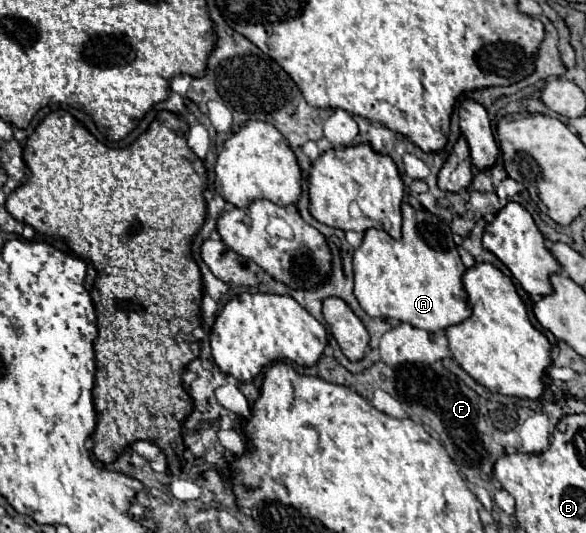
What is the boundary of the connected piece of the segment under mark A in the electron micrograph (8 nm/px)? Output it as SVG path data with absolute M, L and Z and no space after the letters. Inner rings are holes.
M403 203L403 237L395 241L385 231L369 229L365 231L361 247L353 257L355 271L355 297L367 315L387 319L387 321L403 321L413 327L419 327L427 333L445 331L451 325L459 325L471 317L469 297L463 289L463 273L465 265L461 263L459 249L453 243L453 231L445 221L431 215L429 211L419 211L407 203Z

